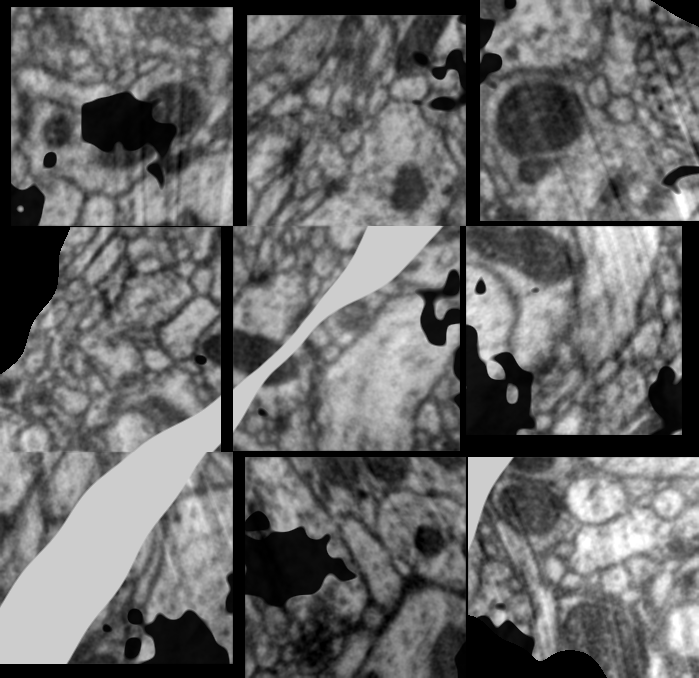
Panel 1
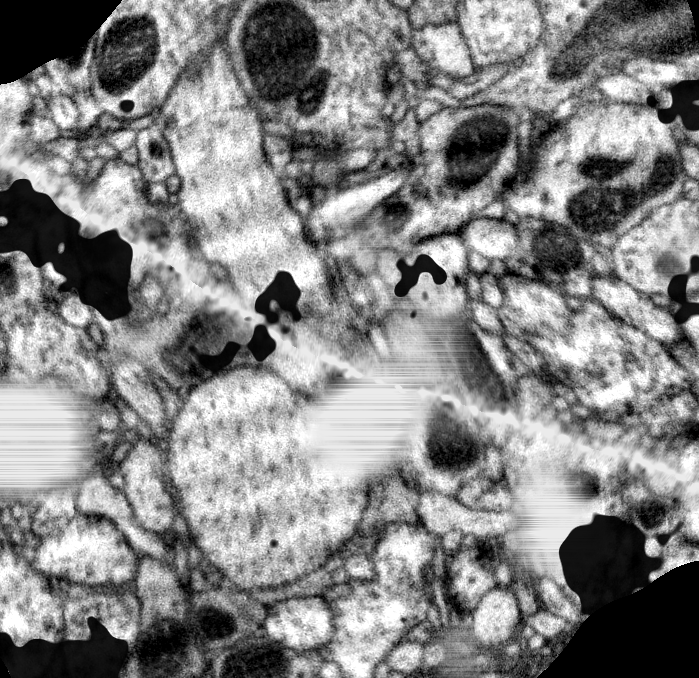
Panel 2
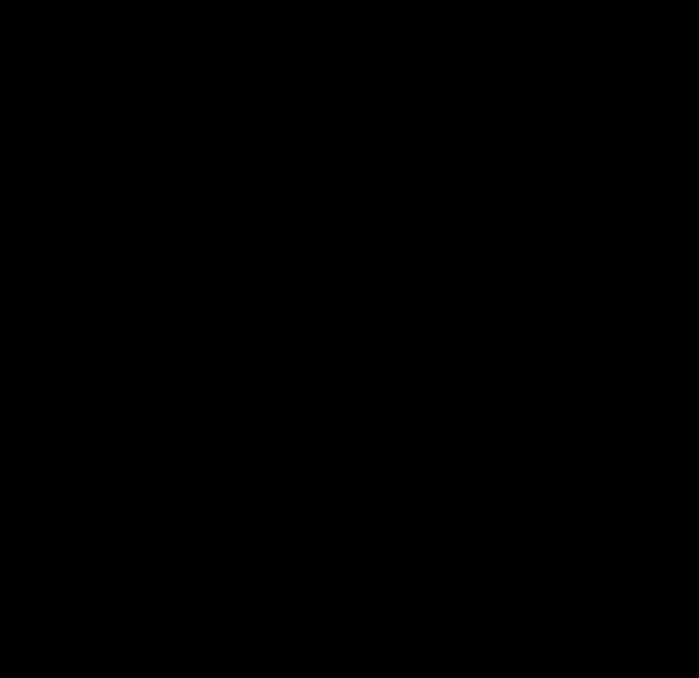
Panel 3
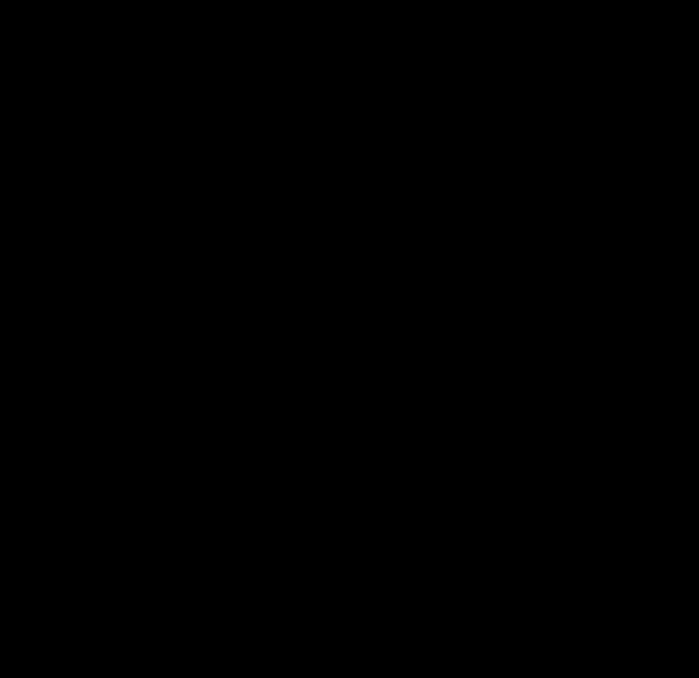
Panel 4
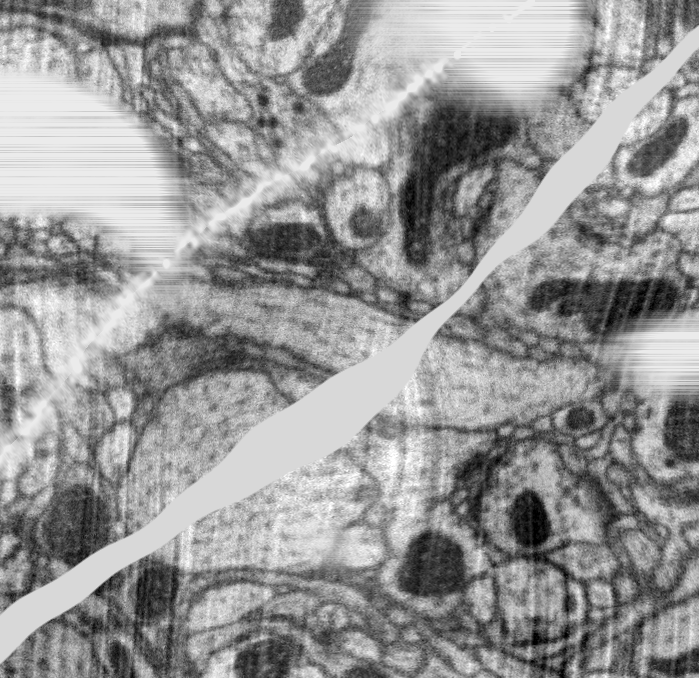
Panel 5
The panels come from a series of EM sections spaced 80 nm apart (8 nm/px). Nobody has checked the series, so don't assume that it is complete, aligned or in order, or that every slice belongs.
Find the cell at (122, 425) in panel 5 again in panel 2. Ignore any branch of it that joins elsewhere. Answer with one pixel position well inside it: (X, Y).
(297, 622)

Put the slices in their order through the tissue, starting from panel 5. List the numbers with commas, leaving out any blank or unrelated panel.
5, 1, 2

